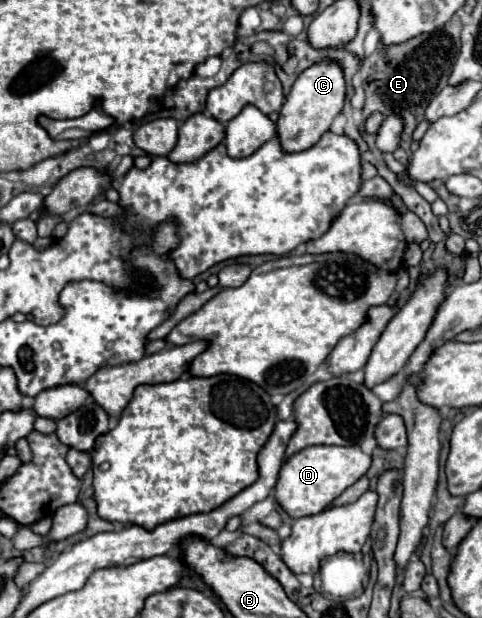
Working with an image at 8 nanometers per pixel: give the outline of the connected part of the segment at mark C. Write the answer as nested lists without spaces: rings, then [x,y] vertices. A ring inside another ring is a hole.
[[[321,60],[313,64],[311,68],[303,70],[299,78],[295,80],[287,102],[283,104],[277,120],[277,136],[281,140],[283,150],[287,152],[301,152],[311,148],[313,144],[319,142],[323,132],[329,130],[333,118],[341,112],[343,102],[345,102],[345,72],[339,62],[335,60]]]

